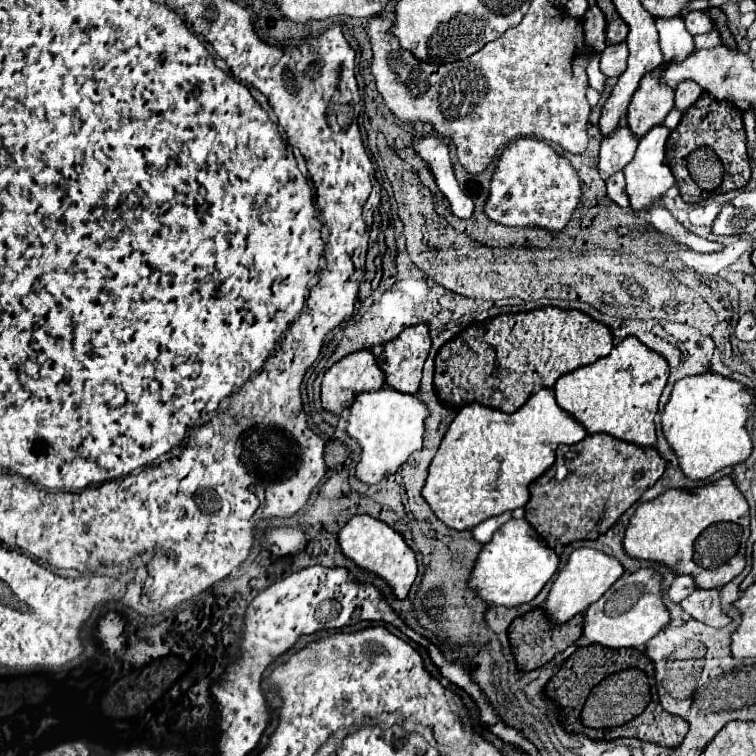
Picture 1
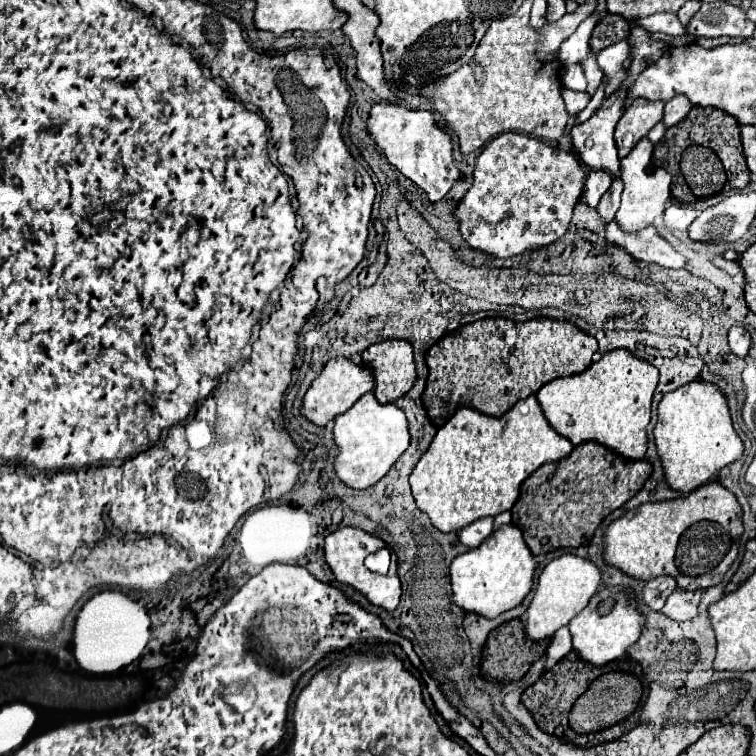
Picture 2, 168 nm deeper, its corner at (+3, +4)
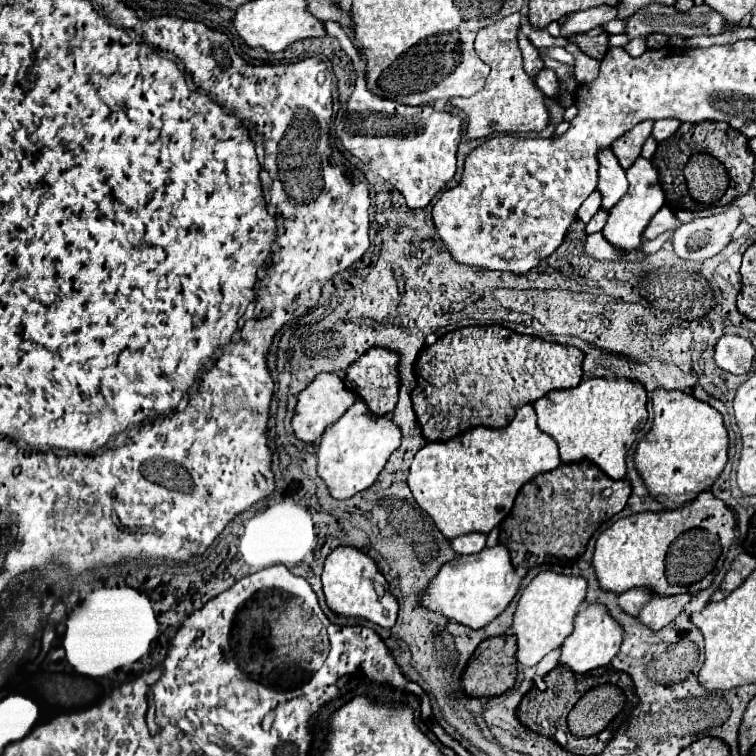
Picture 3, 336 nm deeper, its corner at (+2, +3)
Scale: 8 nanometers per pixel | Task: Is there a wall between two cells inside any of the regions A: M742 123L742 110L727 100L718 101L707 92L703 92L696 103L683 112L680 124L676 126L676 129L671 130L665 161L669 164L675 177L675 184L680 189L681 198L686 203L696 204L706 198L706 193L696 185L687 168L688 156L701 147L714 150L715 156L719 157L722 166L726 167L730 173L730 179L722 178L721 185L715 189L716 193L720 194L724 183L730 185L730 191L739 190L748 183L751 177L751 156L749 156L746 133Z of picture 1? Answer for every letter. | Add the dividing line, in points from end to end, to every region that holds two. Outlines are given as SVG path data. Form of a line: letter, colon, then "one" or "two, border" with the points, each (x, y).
A: one

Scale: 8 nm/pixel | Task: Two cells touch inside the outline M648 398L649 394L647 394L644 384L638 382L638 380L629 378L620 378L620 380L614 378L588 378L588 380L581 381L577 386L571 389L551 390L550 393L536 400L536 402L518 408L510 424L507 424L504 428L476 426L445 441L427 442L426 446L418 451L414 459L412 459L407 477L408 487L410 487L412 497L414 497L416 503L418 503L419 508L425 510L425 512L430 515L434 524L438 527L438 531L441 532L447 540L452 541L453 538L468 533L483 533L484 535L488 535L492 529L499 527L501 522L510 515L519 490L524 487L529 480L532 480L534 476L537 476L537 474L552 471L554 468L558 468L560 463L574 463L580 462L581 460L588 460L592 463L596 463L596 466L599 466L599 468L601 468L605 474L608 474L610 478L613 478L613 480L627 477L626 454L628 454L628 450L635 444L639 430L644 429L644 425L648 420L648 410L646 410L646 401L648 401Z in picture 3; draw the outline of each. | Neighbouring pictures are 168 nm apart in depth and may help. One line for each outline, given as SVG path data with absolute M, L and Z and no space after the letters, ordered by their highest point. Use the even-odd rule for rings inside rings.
M588 378L571 389L551 390L543 398L533 403L537 415L538 428L548 434L558 445L562 463L588 460L596 463L613 480L627 477L626 454L637 439L639 430L644 429L648 420L646 401L649 394L642 382L629 378Z
M530 403L518 408L510 424L504 428L476 426L445 441L427 442L412 459L407 484L419 508L425 510L438 531L452 541L468 533L488 535L510 515L519 490L537 474L552 471L560 463L558 445L538 428L537 415L533 403Z

